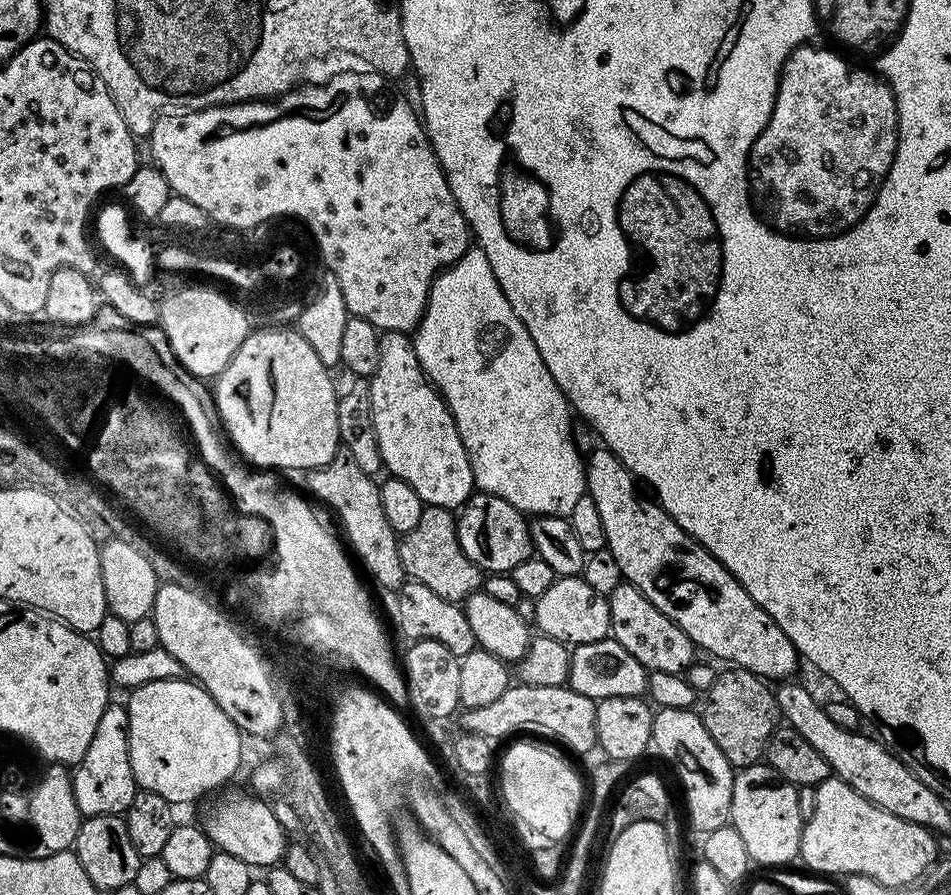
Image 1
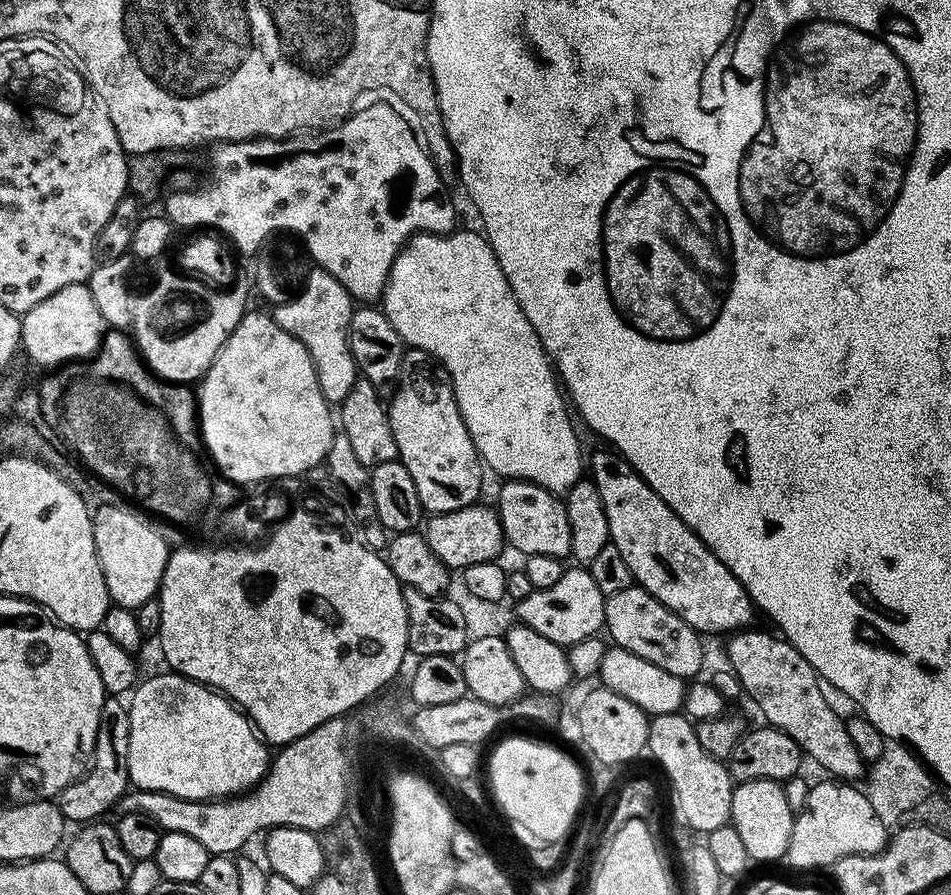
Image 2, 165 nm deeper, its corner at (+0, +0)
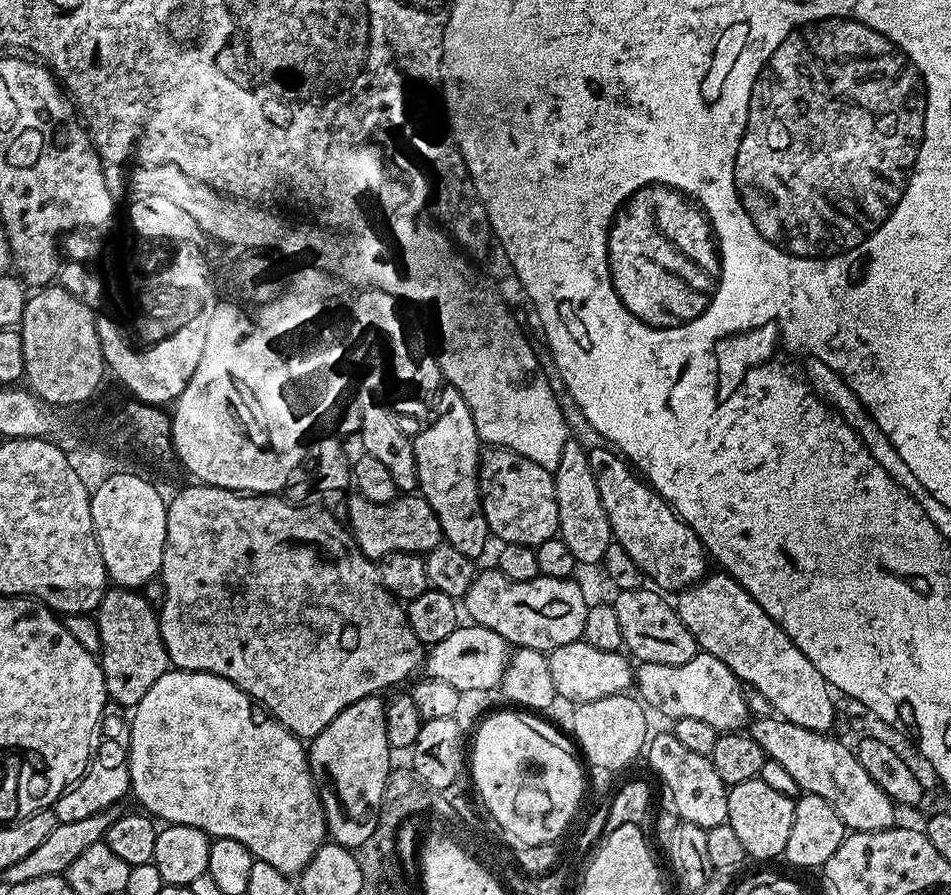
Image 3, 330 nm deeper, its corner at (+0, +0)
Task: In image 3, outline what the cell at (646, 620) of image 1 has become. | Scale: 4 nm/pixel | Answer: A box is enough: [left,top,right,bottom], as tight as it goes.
[612,586,698,666]

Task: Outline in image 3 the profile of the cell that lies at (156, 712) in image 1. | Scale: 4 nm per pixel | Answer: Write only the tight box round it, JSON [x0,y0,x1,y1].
[130,670,328,877]

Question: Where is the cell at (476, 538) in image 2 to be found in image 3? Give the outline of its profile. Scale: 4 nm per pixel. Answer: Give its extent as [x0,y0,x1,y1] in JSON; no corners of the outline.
[346,494,444,562]

